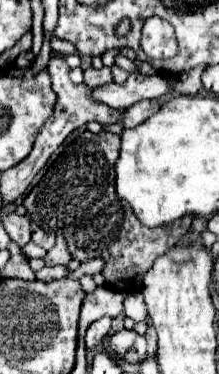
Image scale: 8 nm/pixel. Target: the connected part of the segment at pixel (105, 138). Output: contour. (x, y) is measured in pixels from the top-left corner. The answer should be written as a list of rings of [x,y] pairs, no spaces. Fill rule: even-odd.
[[[84,131],[76,141],[72,141],[70,145],[66,145],[62,149],[62,153],[48,167],[46,175],[40,179],[40,183],[36,187],[32,187],[32,191],[26,195],[22,205],[26,207],[30,219],[38,227],[46,229],[46,233],[62,233],[66,237],[72,259],[88,261],[94,257],[102,257],[104,261],[108,261],[108,263],[104,263],[102,275],[110,289],[124,291],[124,293],[138,293],[142,289],[144,273],[152,267],[156,257],[160,257],[162,253],[166,253],[170,249],[170,245],[176,245],[184,239],[184,235],[190,231],[192,217],[186,215],[182,219],[176,219],[176,221],[172,221],[172,227],[170,225],[162,225],[162,227],[154,227],[154,229],[144,227],[134,217],[130,205],[124,199],[120,199],[116,193],[114,165],[118,161],[118,155],[120,155],[120,135],[110,133],[110,131],[92,135],[90,131]]]

